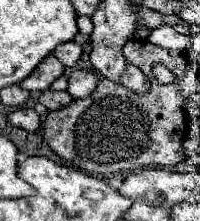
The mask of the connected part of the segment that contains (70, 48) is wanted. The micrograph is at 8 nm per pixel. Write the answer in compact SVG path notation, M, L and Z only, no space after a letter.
M71 40L71 42L59 44L59 46L53 50L53 56L59 58L59 62L65 64L65 66L75 66L75 62L77 62L79 56L81 56L81 52L83 52L81 46Z

